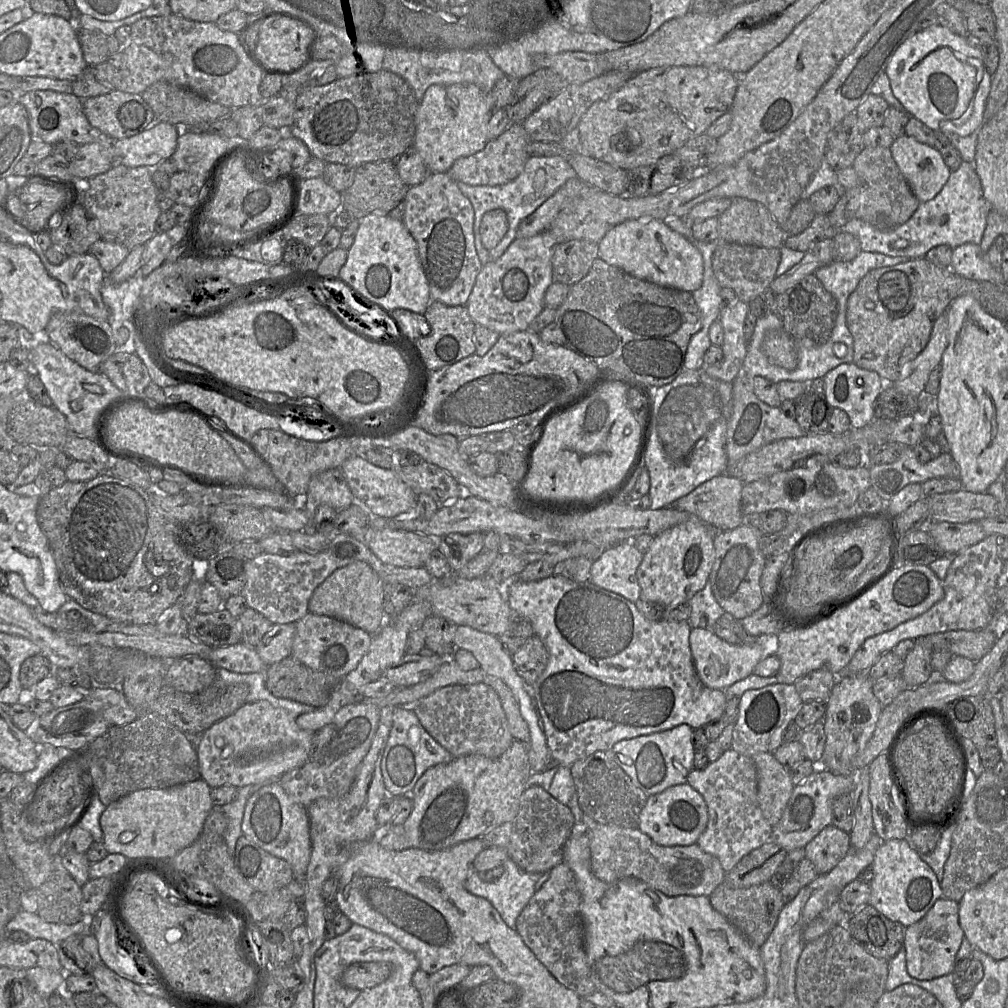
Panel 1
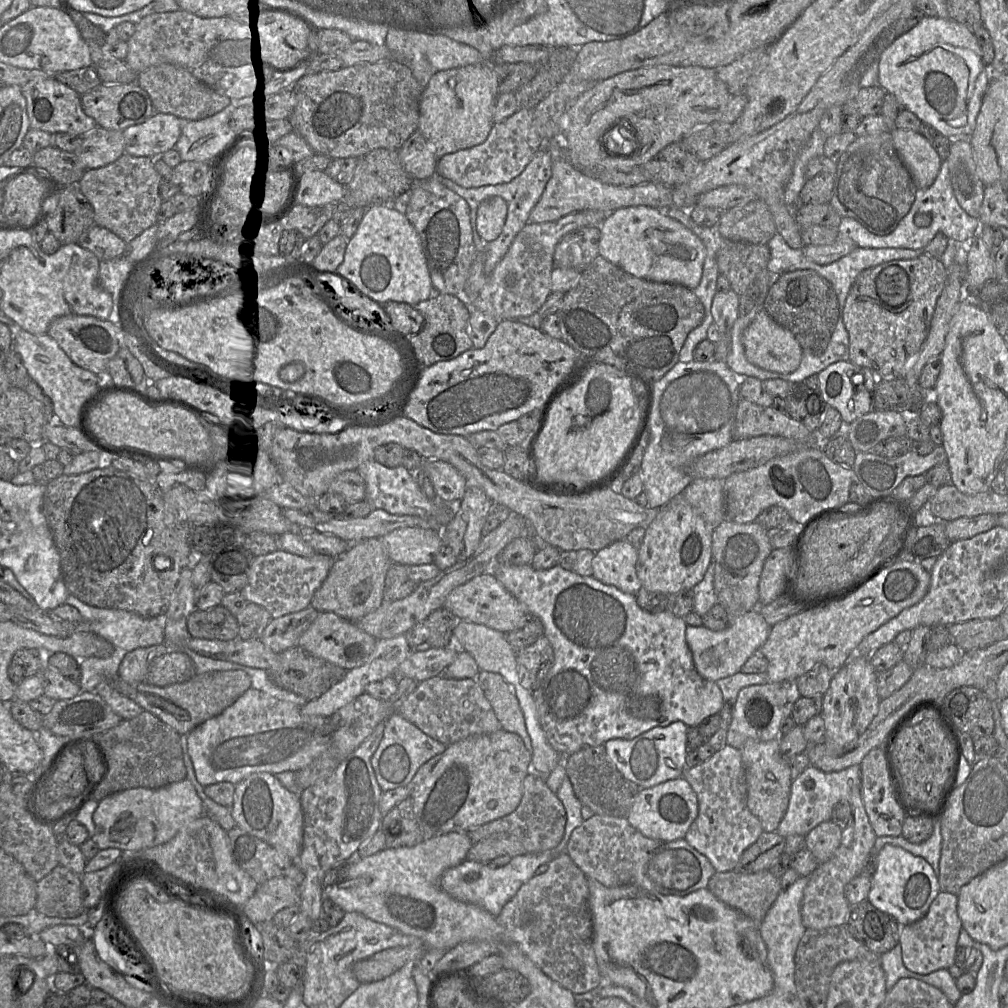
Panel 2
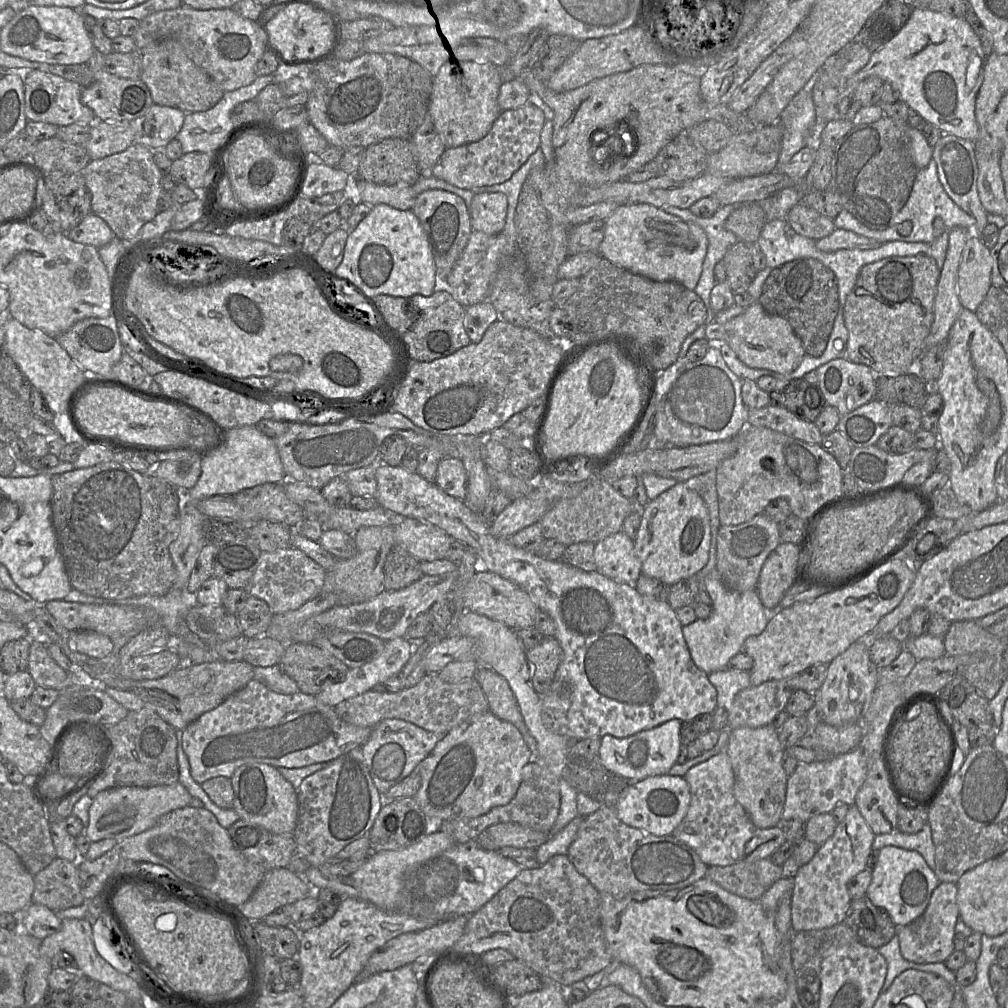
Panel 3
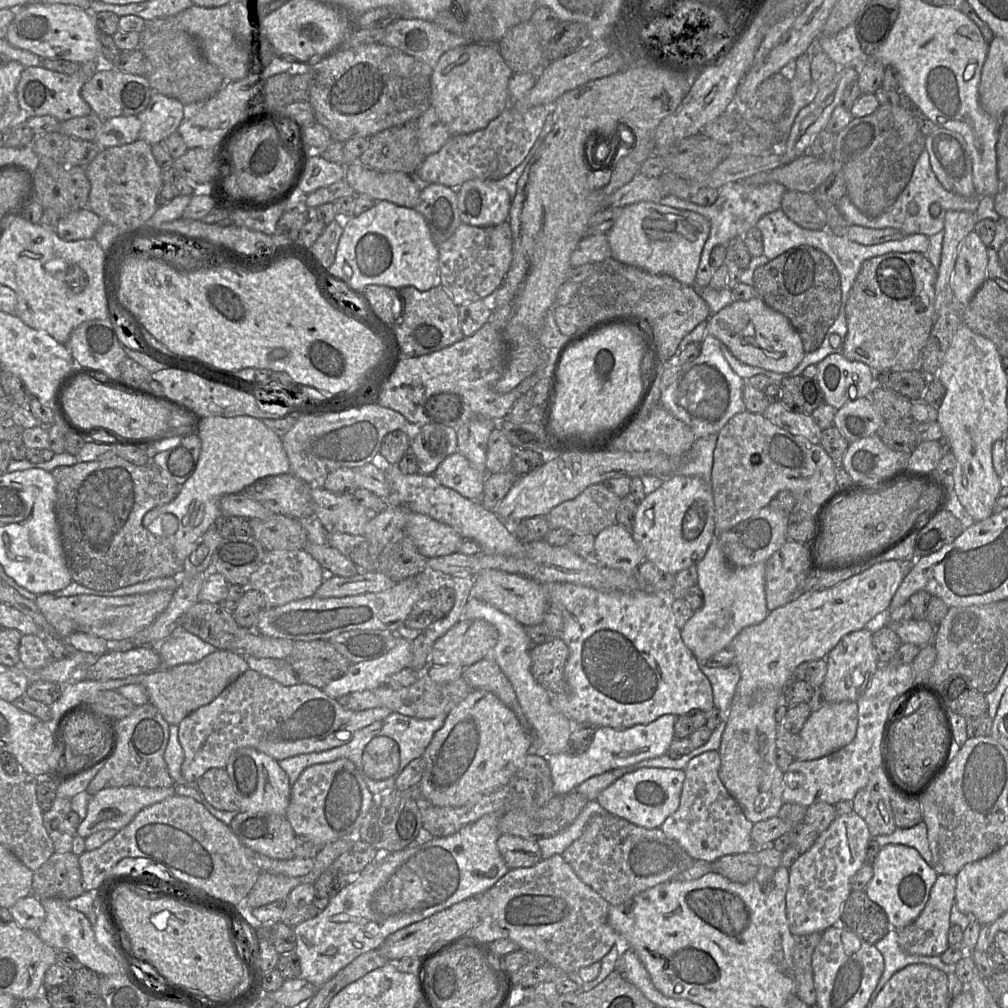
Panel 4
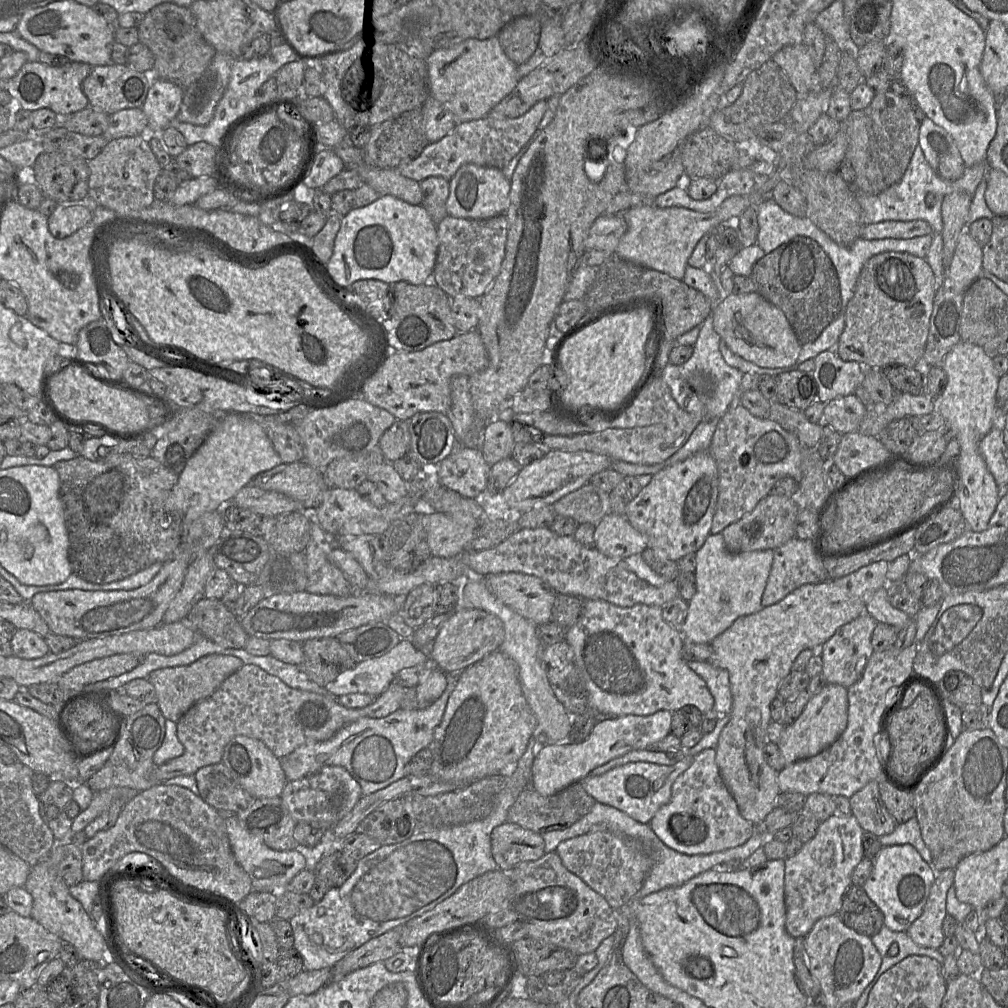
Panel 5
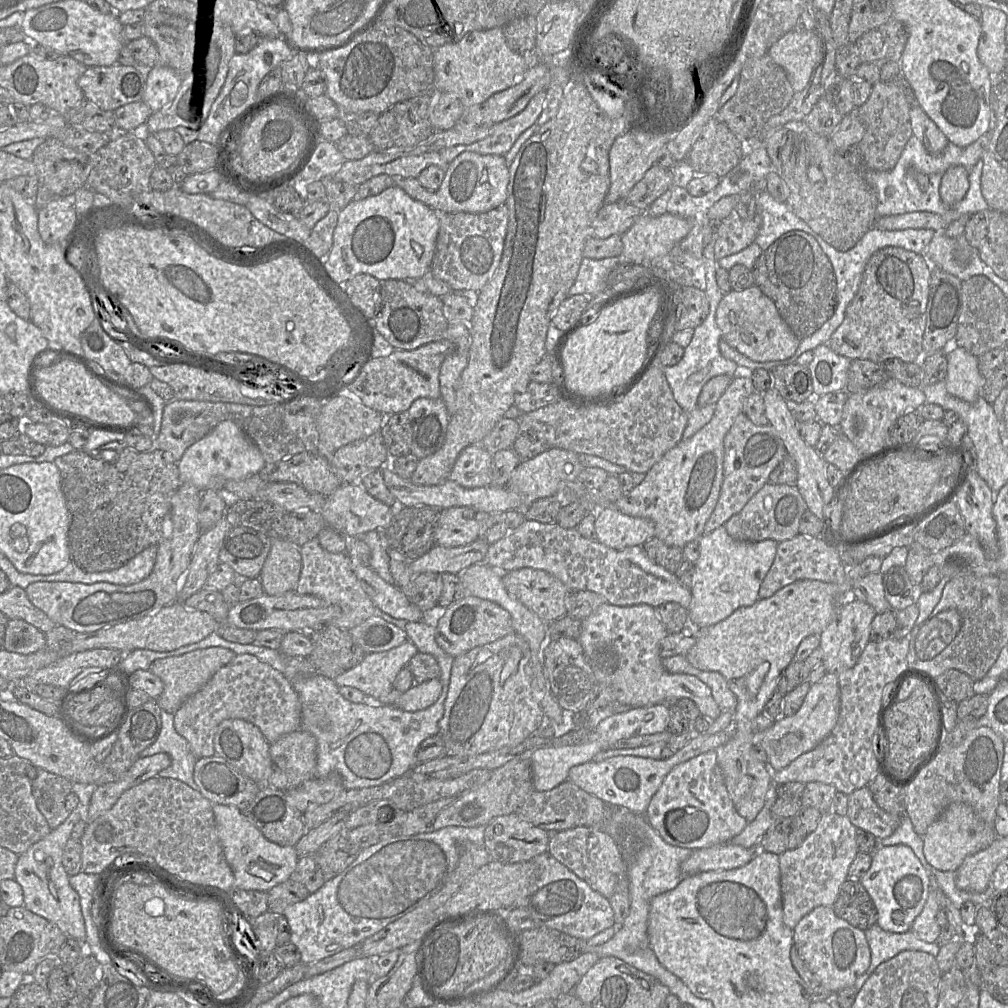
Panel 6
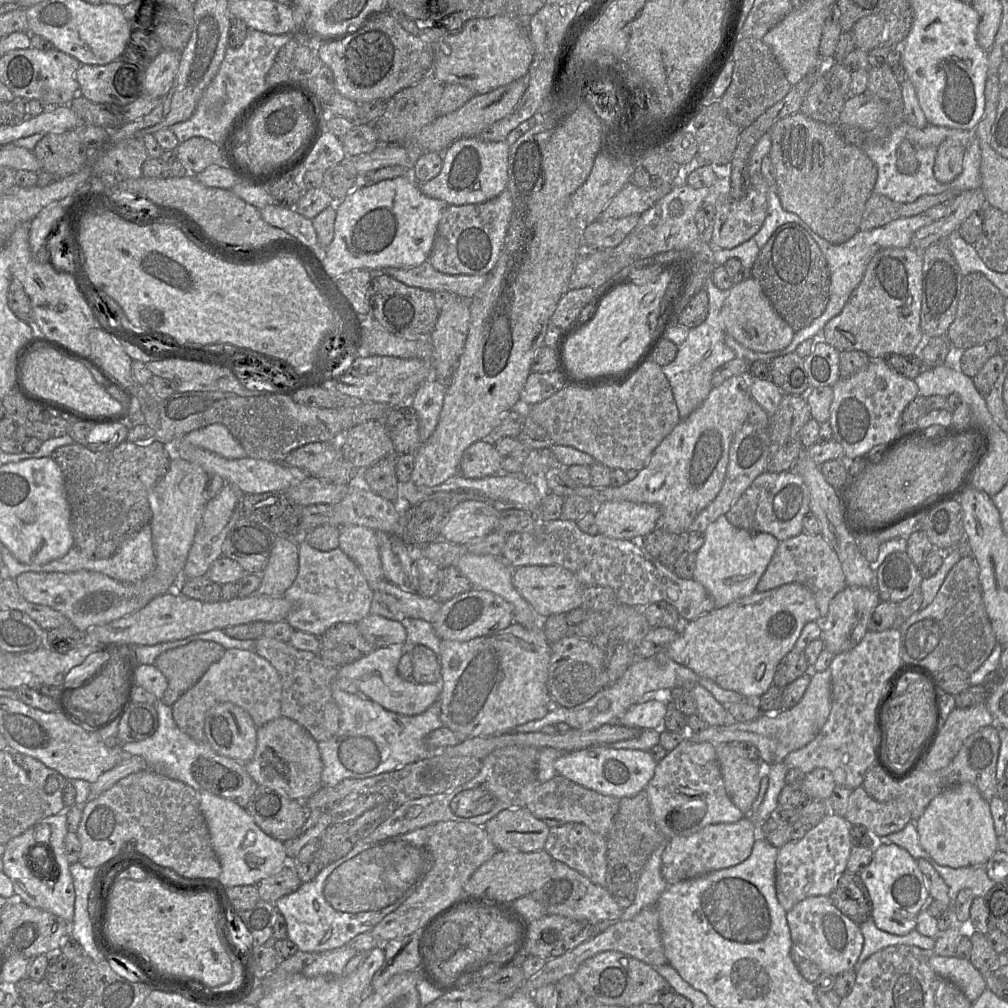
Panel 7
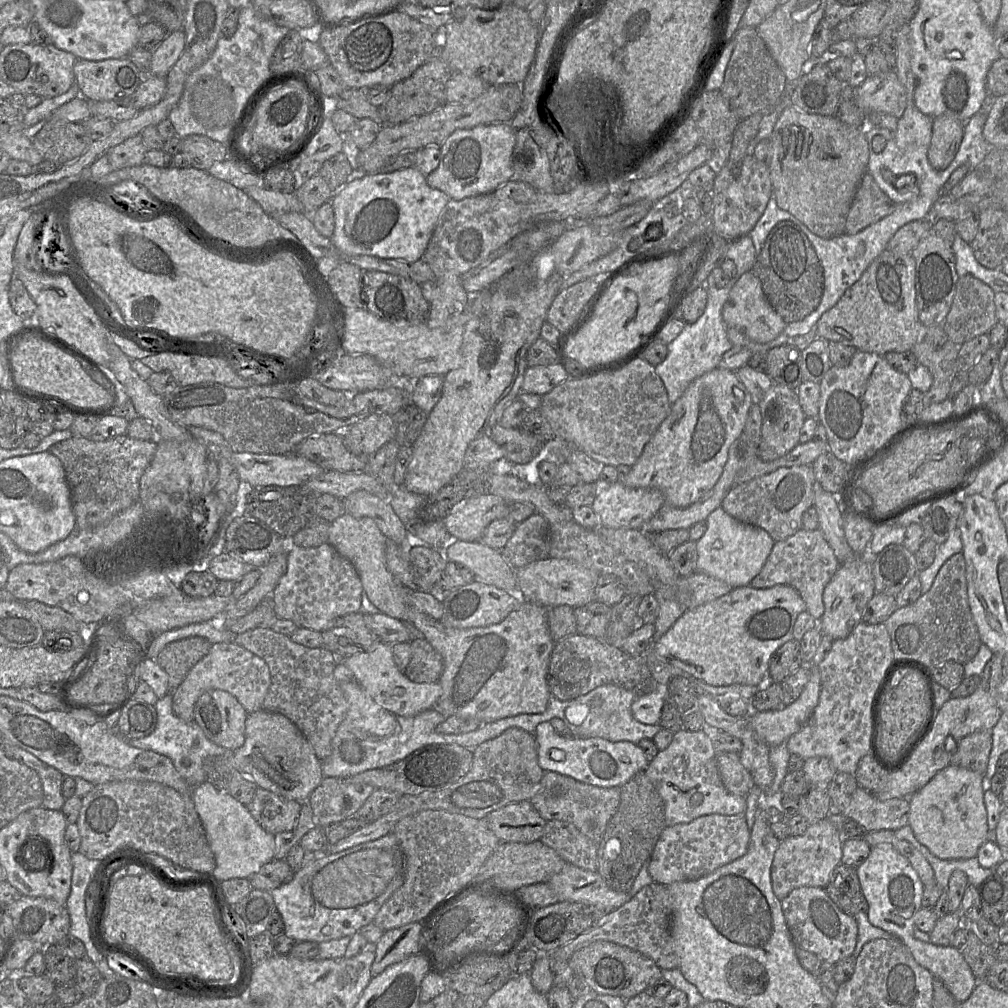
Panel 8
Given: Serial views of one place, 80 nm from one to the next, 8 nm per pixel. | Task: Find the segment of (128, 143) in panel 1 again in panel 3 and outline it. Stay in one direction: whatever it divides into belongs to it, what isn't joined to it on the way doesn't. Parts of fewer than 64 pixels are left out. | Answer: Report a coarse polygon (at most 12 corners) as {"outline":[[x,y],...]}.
{"outline":[[153,103],[131,121],[133,144],[163,150],[185,115]]}

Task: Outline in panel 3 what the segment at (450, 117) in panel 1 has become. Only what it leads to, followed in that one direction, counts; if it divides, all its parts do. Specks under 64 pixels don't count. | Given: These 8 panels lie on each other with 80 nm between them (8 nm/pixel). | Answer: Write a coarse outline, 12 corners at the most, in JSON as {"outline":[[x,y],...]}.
{"outline":[[463,55],[433,77],[428,114],[446,148],[502,113],[500,67]]}

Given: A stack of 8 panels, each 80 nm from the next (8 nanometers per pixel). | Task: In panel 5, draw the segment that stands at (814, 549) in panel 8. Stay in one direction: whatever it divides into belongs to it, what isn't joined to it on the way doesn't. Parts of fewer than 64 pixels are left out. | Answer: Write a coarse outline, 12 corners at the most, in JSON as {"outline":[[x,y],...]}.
{"outline":[[811,540],[773,551],[761,599],[781,601],[804,584],[829,580]]}

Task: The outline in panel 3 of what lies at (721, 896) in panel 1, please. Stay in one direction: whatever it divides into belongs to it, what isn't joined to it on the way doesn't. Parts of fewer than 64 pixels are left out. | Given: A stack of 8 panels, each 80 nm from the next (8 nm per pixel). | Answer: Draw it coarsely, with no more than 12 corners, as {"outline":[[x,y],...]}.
{"outline":[[770,858],[708,867],[705,877],[731,894],[759,900],[782,878]]}

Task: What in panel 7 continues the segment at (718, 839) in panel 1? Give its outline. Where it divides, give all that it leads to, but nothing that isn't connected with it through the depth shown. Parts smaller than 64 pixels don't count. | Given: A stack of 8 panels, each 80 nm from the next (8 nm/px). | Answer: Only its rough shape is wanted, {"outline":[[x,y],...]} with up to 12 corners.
{"outline":[[687,736],[646,787],[666,839],[745,815],[717,747]]}

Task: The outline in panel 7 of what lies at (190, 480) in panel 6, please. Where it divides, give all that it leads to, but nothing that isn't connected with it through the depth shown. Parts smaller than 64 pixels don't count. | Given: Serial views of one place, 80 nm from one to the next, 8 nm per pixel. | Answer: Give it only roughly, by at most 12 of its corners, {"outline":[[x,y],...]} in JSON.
{"outline":[[220,423],[193,430],[182,439],[228,459],[247,457]]}

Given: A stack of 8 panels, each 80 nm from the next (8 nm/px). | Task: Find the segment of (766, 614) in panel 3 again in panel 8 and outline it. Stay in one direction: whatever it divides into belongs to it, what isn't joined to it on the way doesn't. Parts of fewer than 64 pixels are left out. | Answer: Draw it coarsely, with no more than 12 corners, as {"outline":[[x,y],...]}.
{"outline":[[720,506],[696,542],[696,570],[749,586],[774,543]]}

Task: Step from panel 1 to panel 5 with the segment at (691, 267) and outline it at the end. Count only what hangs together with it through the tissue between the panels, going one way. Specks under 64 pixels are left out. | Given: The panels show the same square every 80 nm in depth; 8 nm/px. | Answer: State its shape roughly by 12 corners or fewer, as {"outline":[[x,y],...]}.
{"outline":[[731,196],[709,213],[654,204],[623,214],[615,254],[682,280],[701,238],[757,207]]}

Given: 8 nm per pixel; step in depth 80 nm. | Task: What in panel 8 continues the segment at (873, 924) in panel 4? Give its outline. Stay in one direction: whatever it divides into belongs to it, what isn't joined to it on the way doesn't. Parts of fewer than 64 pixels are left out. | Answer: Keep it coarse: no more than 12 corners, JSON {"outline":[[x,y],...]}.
{"outline":[[843,863],[825,891],[846,914],[867,913],[855,868]]}

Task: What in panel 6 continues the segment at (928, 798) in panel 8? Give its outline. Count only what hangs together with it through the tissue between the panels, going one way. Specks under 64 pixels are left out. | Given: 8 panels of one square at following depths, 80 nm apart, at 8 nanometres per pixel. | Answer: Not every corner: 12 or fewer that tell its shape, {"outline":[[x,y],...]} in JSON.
{"outline":[[952,803],[923,835],[932,867],[956,871],[992,844],[993,826]]}

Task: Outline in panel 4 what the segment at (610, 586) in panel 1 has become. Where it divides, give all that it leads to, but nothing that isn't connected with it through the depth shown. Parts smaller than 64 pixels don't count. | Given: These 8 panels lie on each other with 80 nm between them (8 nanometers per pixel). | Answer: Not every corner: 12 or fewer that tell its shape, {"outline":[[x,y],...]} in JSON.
{"outline":[[617,522],[595,537],[599,564],[635,573],[644,560]]}

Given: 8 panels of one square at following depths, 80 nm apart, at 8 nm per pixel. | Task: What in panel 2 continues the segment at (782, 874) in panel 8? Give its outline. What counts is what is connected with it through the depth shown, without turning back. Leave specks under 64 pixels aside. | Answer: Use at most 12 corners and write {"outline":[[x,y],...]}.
{"outline":[[861,790],[839,847],[807,877],[806,930],[847,923],[845,886],[873,854],[877,835]]}

